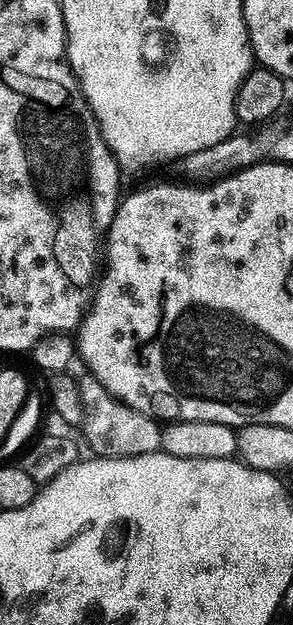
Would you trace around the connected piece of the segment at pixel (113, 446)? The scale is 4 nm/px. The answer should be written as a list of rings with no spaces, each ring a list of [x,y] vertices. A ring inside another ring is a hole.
[[[84,373],[78,379],[81,393],[84,421],[82,432],[92,446],[91,454],[101,459],[126,459],[139,455],[150,455],[161,450],[161,424],[149,415],[138,413],[138,409],[130,409],[118,397],[114,397],[106,389],[106,385],[91,373]]]

